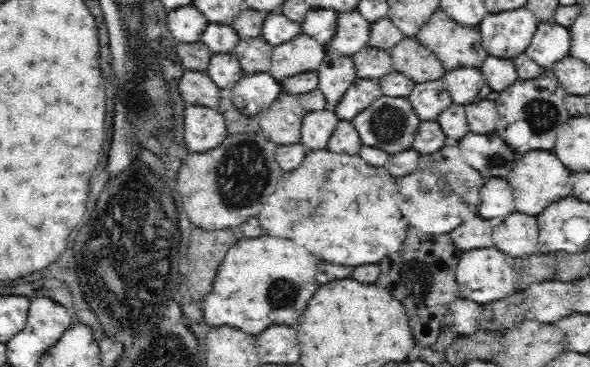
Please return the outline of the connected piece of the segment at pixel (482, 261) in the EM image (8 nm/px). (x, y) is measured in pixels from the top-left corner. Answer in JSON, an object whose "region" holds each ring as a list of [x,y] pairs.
{"region":[[[480,247],[475,251],[465,251],[459,265],[457,265],[457,283],[461,289],[463,298],[471,301],[486,304],[495,299],[503,299],[509,293],[515,291],[515,275],[518,271],[513,271],[513,267],[519,267],[520,263],[513,263],[515,259],[510,255],[505,255],[504,251],[491,247]]]}

